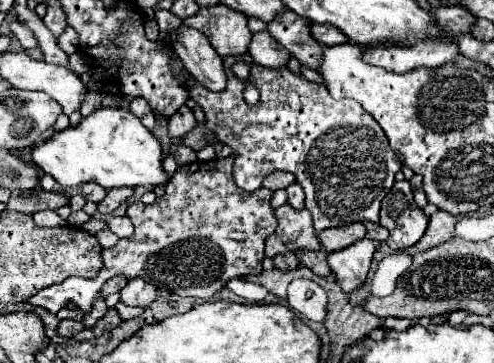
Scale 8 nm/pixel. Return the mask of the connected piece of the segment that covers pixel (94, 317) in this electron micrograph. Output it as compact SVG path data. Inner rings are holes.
M99 294L95 300L93 300L93 306L91 306L91 310L89 312L83 312L83 310L79 310L77 306L69 306L69 310L77 310L77 312L81 312L85 318L87 318L87 328L91 328L105 312L107 312L107 306L105 306L105 296L103 294Z

